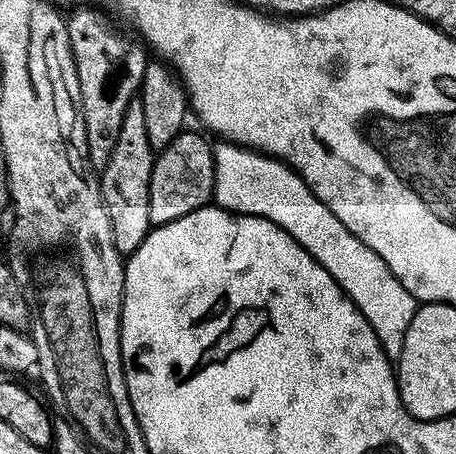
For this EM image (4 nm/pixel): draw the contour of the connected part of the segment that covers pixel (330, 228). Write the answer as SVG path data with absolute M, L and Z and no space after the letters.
M219 144L215 152L215 196L214 205L230 214L244 214L250 218L264 218L277 228L289 232L333 280L345 291L351 303L358 308L365 320L373 328L379 345L387 353L387 357L398 360L405 348L405 336L409 332L409 324L413 324L413 316L418 312L420 303L389 272L389 264L373 252L305 184L305 180L288 163L280 162L257 150L249 150L246 146Z

